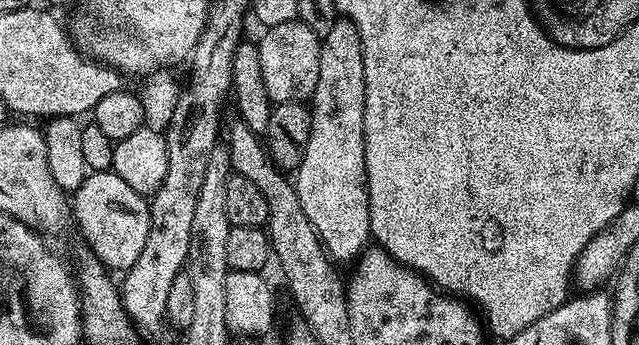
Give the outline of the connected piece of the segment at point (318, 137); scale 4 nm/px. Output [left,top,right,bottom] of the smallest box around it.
[296,18,372,262]

